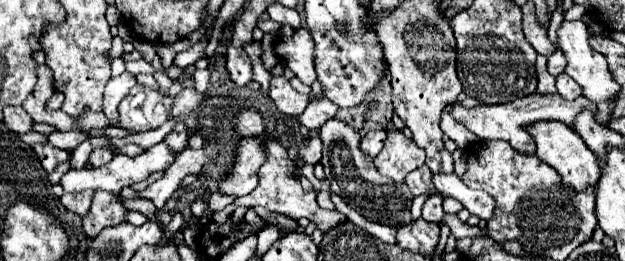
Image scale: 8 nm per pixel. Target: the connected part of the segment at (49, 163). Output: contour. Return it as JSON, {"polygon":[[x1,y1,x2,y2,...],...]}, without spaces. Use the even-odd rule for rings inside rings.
{"polygon":[[34,144,32,148,34,148,36,156,40,158,40,162,42,162,42,166,44,166,46,172,52,172,58,164,70,160,70,152,60,150,60,148,54,148,50,144]]}

